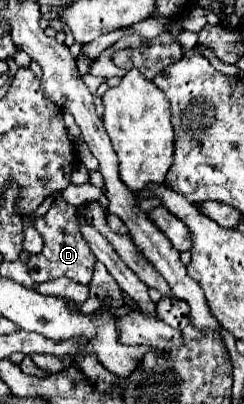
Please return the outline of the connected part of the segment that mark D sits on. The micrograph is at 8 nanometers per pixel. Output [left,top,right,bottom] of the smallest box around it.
[27,198,93,284]

